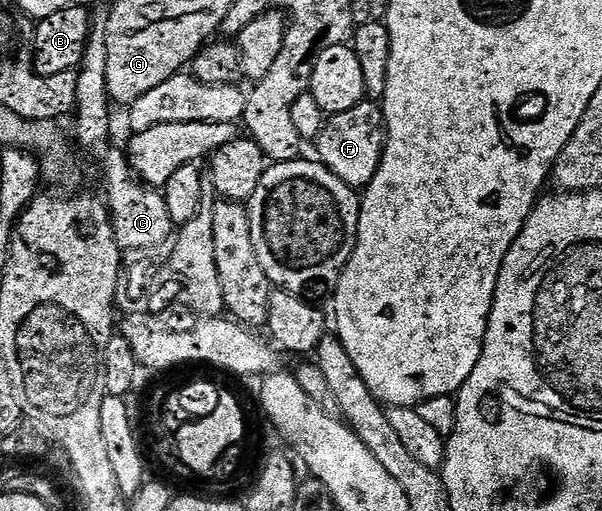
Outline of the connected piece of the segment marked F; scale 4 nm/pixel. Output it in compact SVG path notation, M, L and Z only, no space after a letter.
M365 99L354 110L337 112L327 117L324 128L314 141L315 155L342 182L351 188L363 190L378 174L378 168L384 157L384 147L388 141L388 123L384 109L377 101Z

